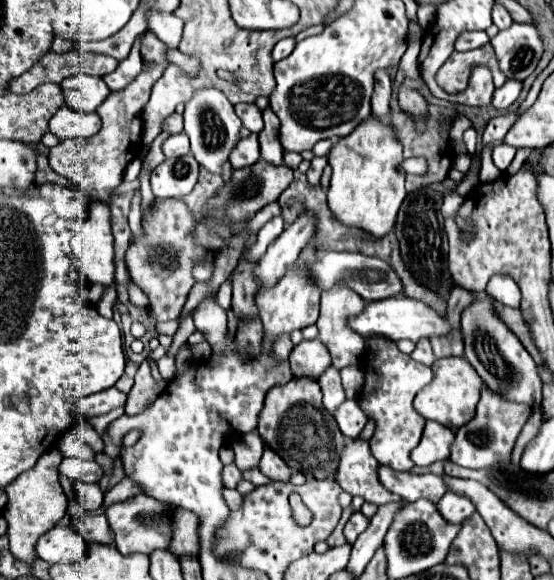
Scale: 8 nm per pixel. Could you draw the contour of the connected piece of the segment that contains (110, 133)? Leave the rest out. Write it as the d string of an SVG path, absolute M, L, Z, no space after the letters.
M145 31L143 39L141 39L141 57L145 61L155 63L153 69L143 71L129 87L125 87L123 91L111 93L105 103L99 105L97 115L103 121L103 127L97 135L89 137L89 139L65 139L61 141L57 147L51 149L49 153L49 165L53 167L55 173L63 175L65 179L73 181L75 185L79 185L89 197L109 203L111 197L115 195L115 189L121 185L123 181L123 171L129 165L129 161L133 161L139 153L141 153L141 131L143 131L143 123L141 123L141 111L145 107L145 103L149 101L149 93L153 83L161 77L161 73L165 71L167 59L165 59L165 43L157 39L157 35L153 35L153 31Z

